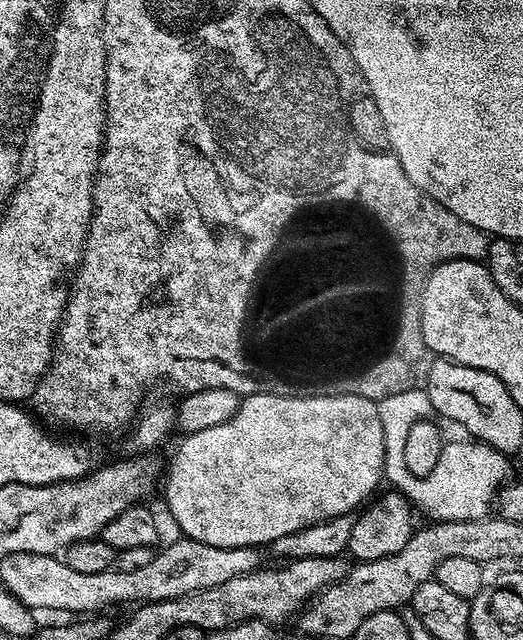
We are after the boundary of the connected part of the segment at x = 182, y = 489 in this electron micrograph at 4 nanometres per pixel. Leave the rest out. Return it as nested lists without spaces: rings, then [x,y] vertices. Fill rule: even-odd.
[[[247,395],[239,402],[237,413],[227,423],[212,425],[212,429],[197,431],[181,441],[183,443],[175,449],[170,463],[168,459],[164,471],[166,507],[175,525],[182,530],[179,531],[181,534],[187,539],[204,541],[204,545],[257,548],[261,548],[262,543],[270,545],[288,533],[357,512],[379,490],[378,482],[381,484],[384,479],[384,425],[380,425],[377,402],[355,395]]]

